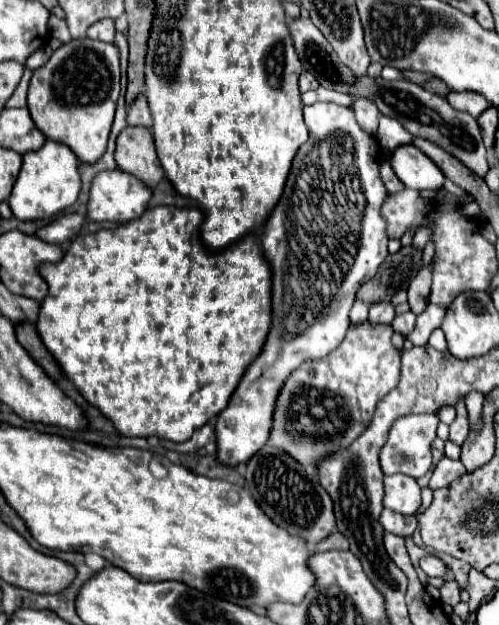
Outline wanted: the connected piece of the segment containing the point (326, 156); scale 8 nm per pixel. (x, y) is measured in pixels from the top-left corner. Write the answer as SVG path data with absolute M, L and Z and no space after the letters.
M333 102L305 106L303 116L311 136L299 148L283 196L261 230L261 248L271 266L271 328L259 356L249 364L227 408L217 416L217 458L231 466L247 462L253 452L265 446L271 434L275 402L285 380L303 362L327 356L341 344L349 328L349 310L357 288L377 272L389 254L389 238L385 238L381 220L381 204L387 192L379 178L379 160L373 156L373 136L359 128L351 108Z

